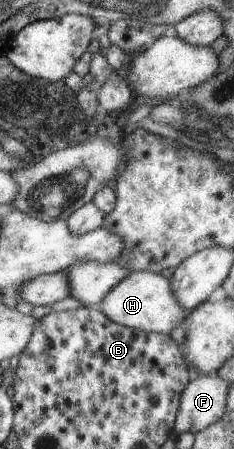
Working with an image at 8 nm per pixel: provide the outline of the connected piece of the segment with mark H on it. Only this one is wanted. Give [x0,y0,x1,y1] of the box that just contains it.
[95,271,189,335]

